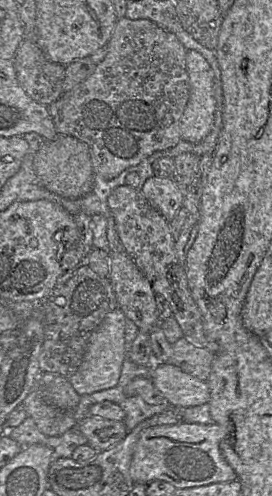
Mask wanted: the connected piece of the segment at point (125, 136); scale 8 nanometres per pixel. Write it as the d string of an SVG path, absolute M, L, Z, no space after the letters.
M118 18L111 37L106 45L104 58L96 65L94 71L81 83L48 105L49 114L53 120L55 131L58 135L70 135L87 145L91 164L95 174L110 180L118 176L130 166L135 166L148 158L154 152L167 150L174 147L181 140L180 118L189 97L189 78L186 70L187 49L178 40L175 34L167 32L149 19Z

